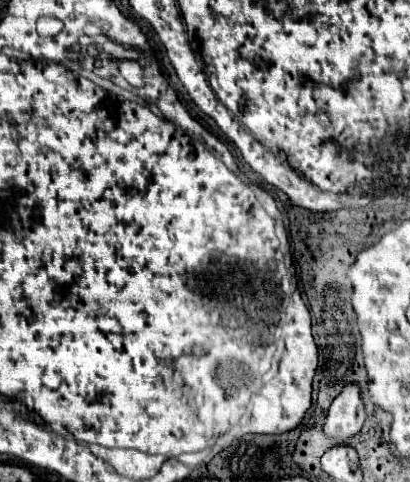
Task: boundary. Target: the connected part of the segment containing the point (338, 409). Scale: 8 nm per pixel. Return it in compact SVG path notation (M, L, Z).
M348 383L328 409L324 421L324 433L338 441L346 441L348 437L356 435L362 429L364 419L366 411L360 397L360 385Z

